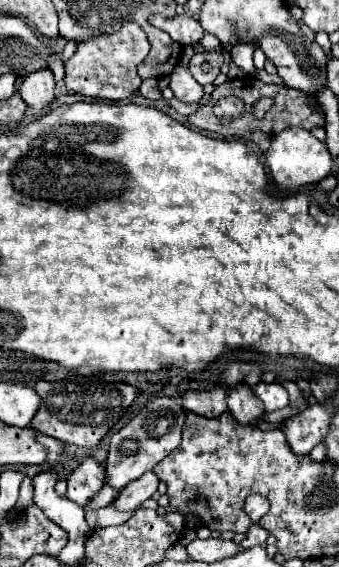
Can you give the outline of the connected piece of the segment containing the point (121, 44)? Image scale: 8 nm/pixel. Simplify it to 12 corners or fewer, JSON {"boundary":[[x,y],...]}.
{"boundary":[[136,23],[78,43],[66,87],[128,99],[150,43]]}

